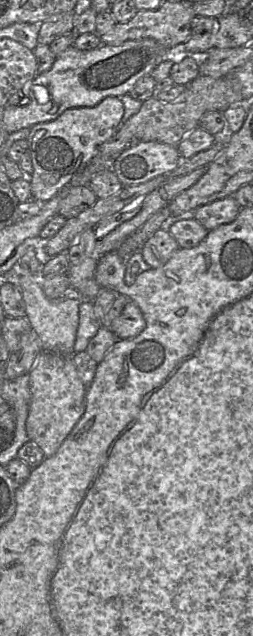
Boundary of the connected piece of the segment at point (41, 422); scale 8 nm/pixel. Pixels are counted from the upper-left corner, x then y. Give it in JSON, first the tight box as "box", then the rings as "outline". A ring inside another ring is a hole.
{"box":[26,351,86,457],"outline":[[[42,351],[28,373],[31,401],[26,431],[46,457],[57,453],[85,412],[86,386],[81,381],[72,357]]]}

